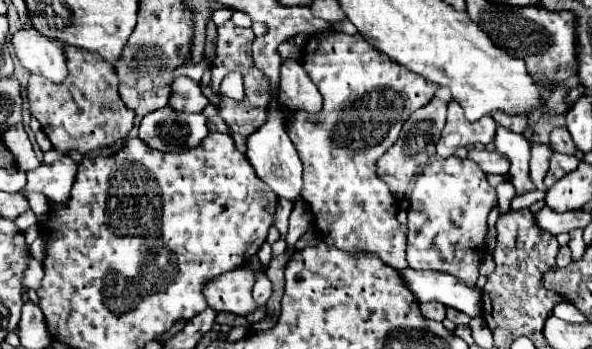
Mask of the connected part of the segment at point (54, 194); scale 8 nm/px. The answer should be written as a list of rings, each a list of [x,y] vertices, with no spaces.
[[[61,158],[51,166],[41,164],[37,170],[27,172],[27,186],[21,190],[21,194],[27,196],[29,192],[35,190],[43,192],[55,204],[67,204],[67,198],[71,198],[75,174],[77,164],[71,158]]]

